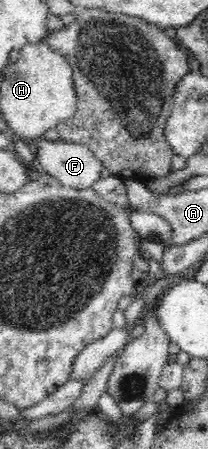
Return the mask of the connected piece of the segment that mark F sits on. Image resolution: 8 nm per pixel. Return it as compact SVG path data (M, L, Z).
M42 137L36 143L36 155L40 167L64 187L86 189L100 179L102 162L84 144Z

